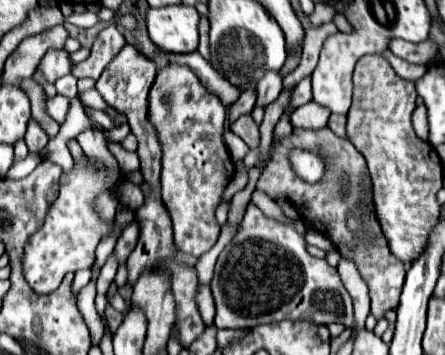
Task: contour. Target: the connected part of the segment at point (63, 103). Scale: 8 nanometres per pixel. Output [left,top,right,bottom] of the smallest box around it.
[47,97,71,123]

